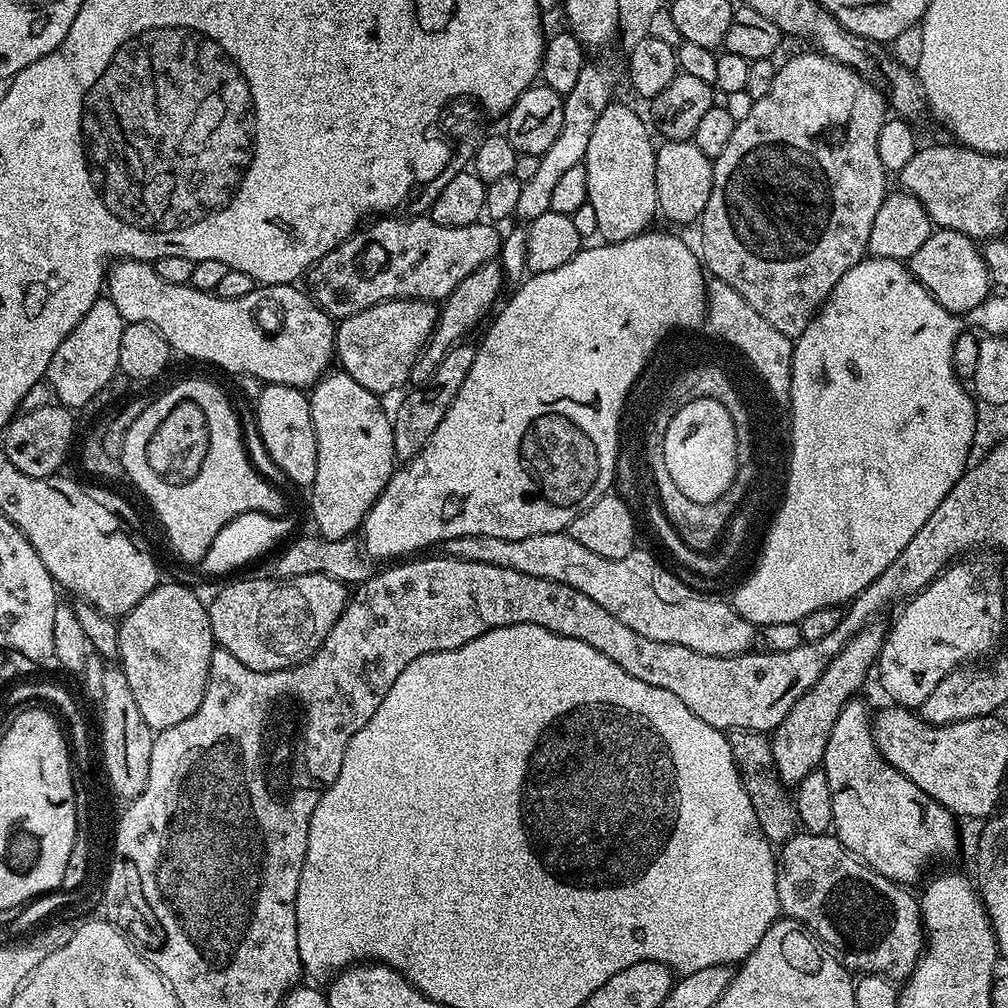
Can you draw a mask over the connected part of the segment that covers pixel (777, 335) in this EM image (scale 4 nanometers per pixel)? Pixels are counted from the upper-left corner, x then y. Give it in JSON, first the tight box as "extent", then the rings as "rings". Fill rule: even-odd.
{"extent":[712,278,793,399],"rings":[[[712,278],[712,324],[728,337],[728,340],[744,348],[744,352],[752,357],[753,364],[756,364],[759,372],[764,373],[764,377],[767,377],[766,382],[772,384],[772,389],[775,389],[779,397],[784,399],[791,397],[793,341],[786,334],[782,334],[782,330],[774,330],[774,326],[770,326],[770,322],[766,322],[766,318],[762,318],[762,314],[758,314],[758,310],[754,310],[754,306],[747,304],[729,284],[715,278]]]}

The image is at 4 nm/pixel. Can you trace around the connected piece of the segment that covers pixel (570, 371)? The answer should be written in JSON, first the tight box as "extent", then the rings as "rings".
{"extent":[362,230,706,561],"rings":[[[645,230],[639,236],[617,244],[604,242],[599,245],[601,248],[581,247],[580,253],[570,258],[566,266],[558,266],[558,270],[546,270],[529,275],[517,287],[521,288],[508,301],[507,299],[503,301],[504,309],[502,304],[499,311],[491,317],[487,325],[488,333],[485,334],[484,341],[479,341],[474,366],[470,366],[470,374],[466,374],[458,394],[454,394],[454,402],[450,402],[446,418],[438,422],[438,430],[430,434],[430,442],[426,442],[422,451],[414,459],[407,461],[406,466],[397,467],[393,471],[388,479],[388,485],[366,514],[362,525],[365,548],[363,551],[373,561],[408,558],[419,553],[416,552],[419,548],[428,548],[431,544],[443,545],[450,538],[487,534],[490,538],[513,540],[530,538],[530,534],[562,532],[567,529],[570,522],[574,522],[574,518],[578,518],[578,514],[582,514],[582,510],[598,502],[598,498],[605,496],[613,487],[620,443],[620,419],[633,384],[639,379],[636,374],[638,354],[648,352],[648,348],[656,344],[656,336],[660,336],[660,332],[664,332],[668,324],[692,324],[692,320],[700,316],[700,285],[706,281],[701,257],[694,251],[693,245],[691,248],[686,241],[679,240],[668,232],[652,231]]]}

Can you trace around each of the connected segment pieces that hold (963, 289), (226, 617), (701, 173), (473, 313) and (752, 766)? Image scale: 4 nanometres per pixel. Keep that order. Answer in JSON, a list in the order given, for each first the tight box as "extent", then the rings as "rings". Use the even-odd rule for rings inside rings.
[{"extent":[907,228,994,314],"rings":[[[936,228],[930,234],[930,238],[926,238],[926,242],[922,242],[920,249],[914,250],[914,254],[907,261],[907,266],[908,271],[911,272],[914,279],[918,281],[945,310],[953,314],[967,314],[974,310],[979,303],[989,297],[994,288],[984,257],[978,251],[977,241],[971,240],[969,236],[962,234],[958,230]]]},{"extent":[207,574,350,672],"rings":[[[302,574],[285,580],[236,580],[207,605],[212,639],[250,670],[273,672],[312,659],[344,613],[350,592],[326,574]]]},{"extent":[656,140,713,225],"rings":[[[664,140],[656,150],[658,212],[676,224],[695,225],[706,210],[712,193],[713,161],[692,140]]]},{"extent":[410,260,506,385],"rings":[[[496,260],[478,266],[478,270],[474,270],[474,274],[466,274],[466,278],[462,278],[462,282],[458,282],[458,286],[454,286],[451,294],[439,305],[436,329],[432,331],[432,337],[420,351],[420,357],[414,362],[410,377],[413,385],[425,384],[430,378],[430,374],[434,374],[434,370],[438,370],[438,364],[442,362],[442,358],[446,358],[446,354],[450,354],[452,347],[461,343],[465,338],[471,337],[468,335],[480,323],[483,325],[489,319],[490,313],[497,307],[498,301],[501,299],[500,291],[504,287],[506,287],[504,272]]]},{"extent":[727,730,798,846],"rings":[[[732,730],[727,733],[728,745],[740,771],[740,780],[744,784],[746,794],[750,798],[750,806],[754,806],[754,814],[758,818],[758,826],[762,834],[773,845],[779,846],[798,831],[796,818],[796,802],[789,789],[780,781],[778,770],[774,766],[771,739],[763,732],[746,732]]]}]

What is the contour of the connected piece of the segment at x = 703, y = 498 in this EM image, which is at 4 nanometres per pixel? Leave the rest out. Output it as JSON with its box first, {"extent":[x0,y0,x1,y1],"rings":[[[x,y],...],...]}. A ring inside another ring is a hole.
{"extent":[662,396,737,502],"rings":[[[712,396],[686,402],[669,422],[662,441],[662,467],[674,478],[674,486],[678,486],[686,498],[693,502],[714,502],[726,494],[737,470],[736,438],[734,422],[722,402]]]}

